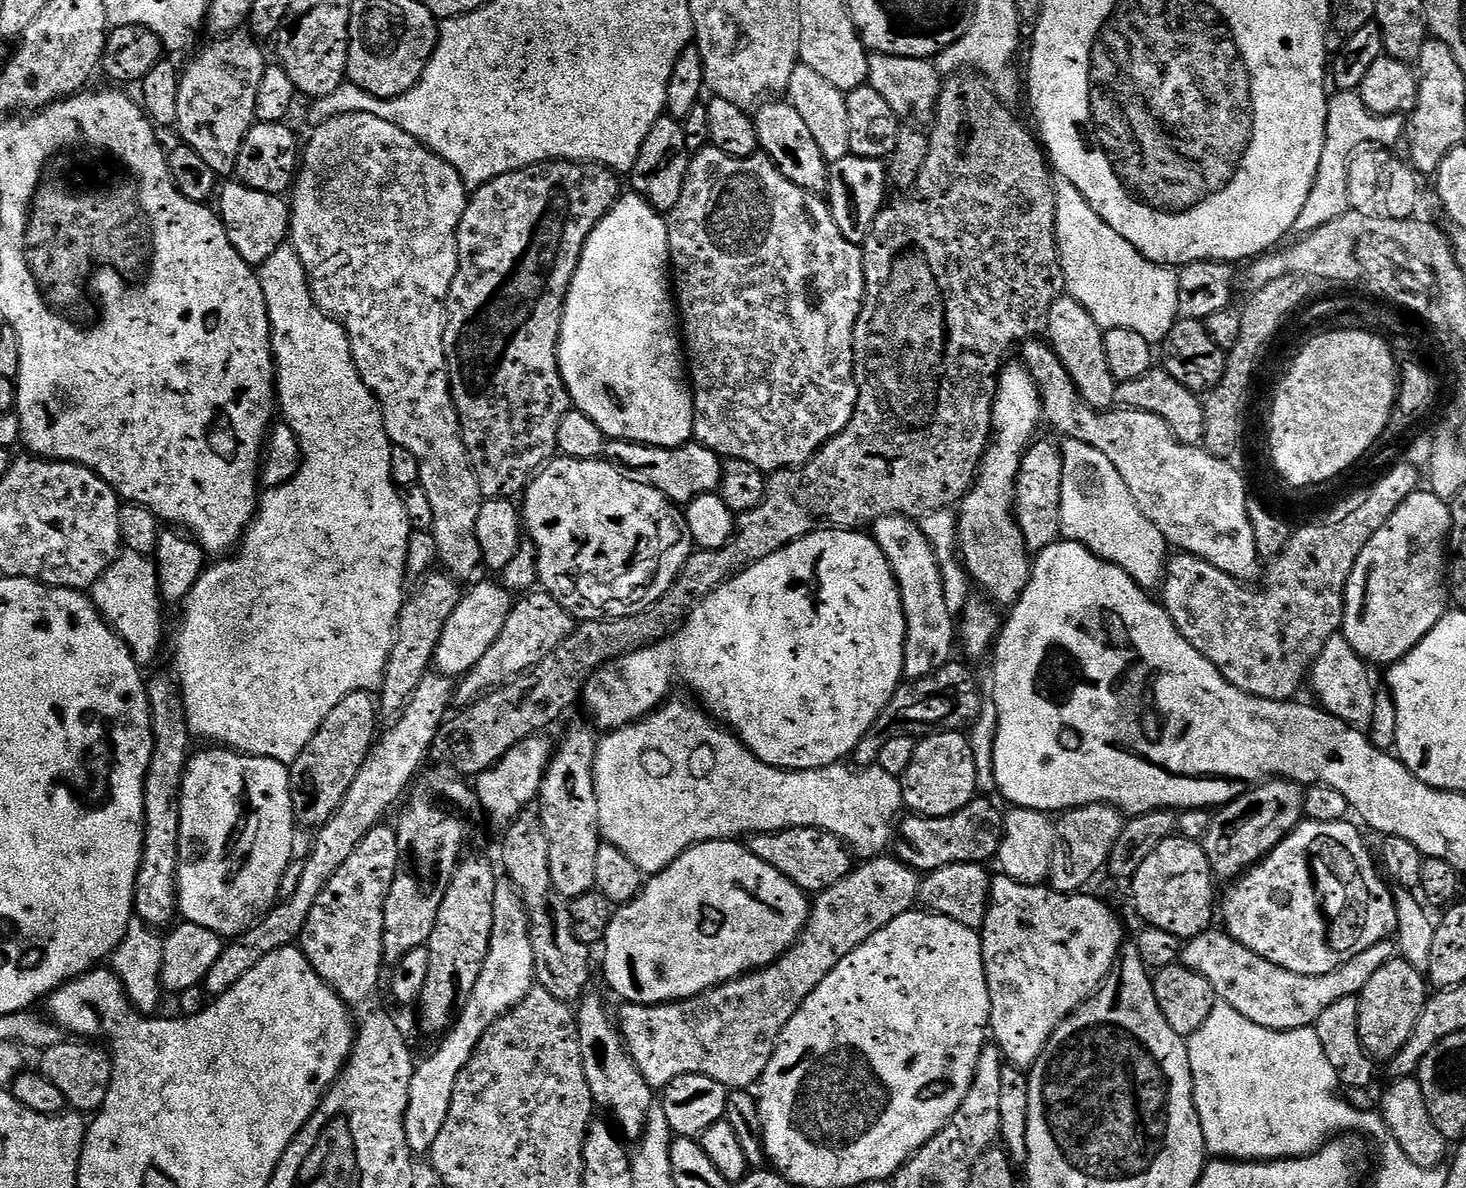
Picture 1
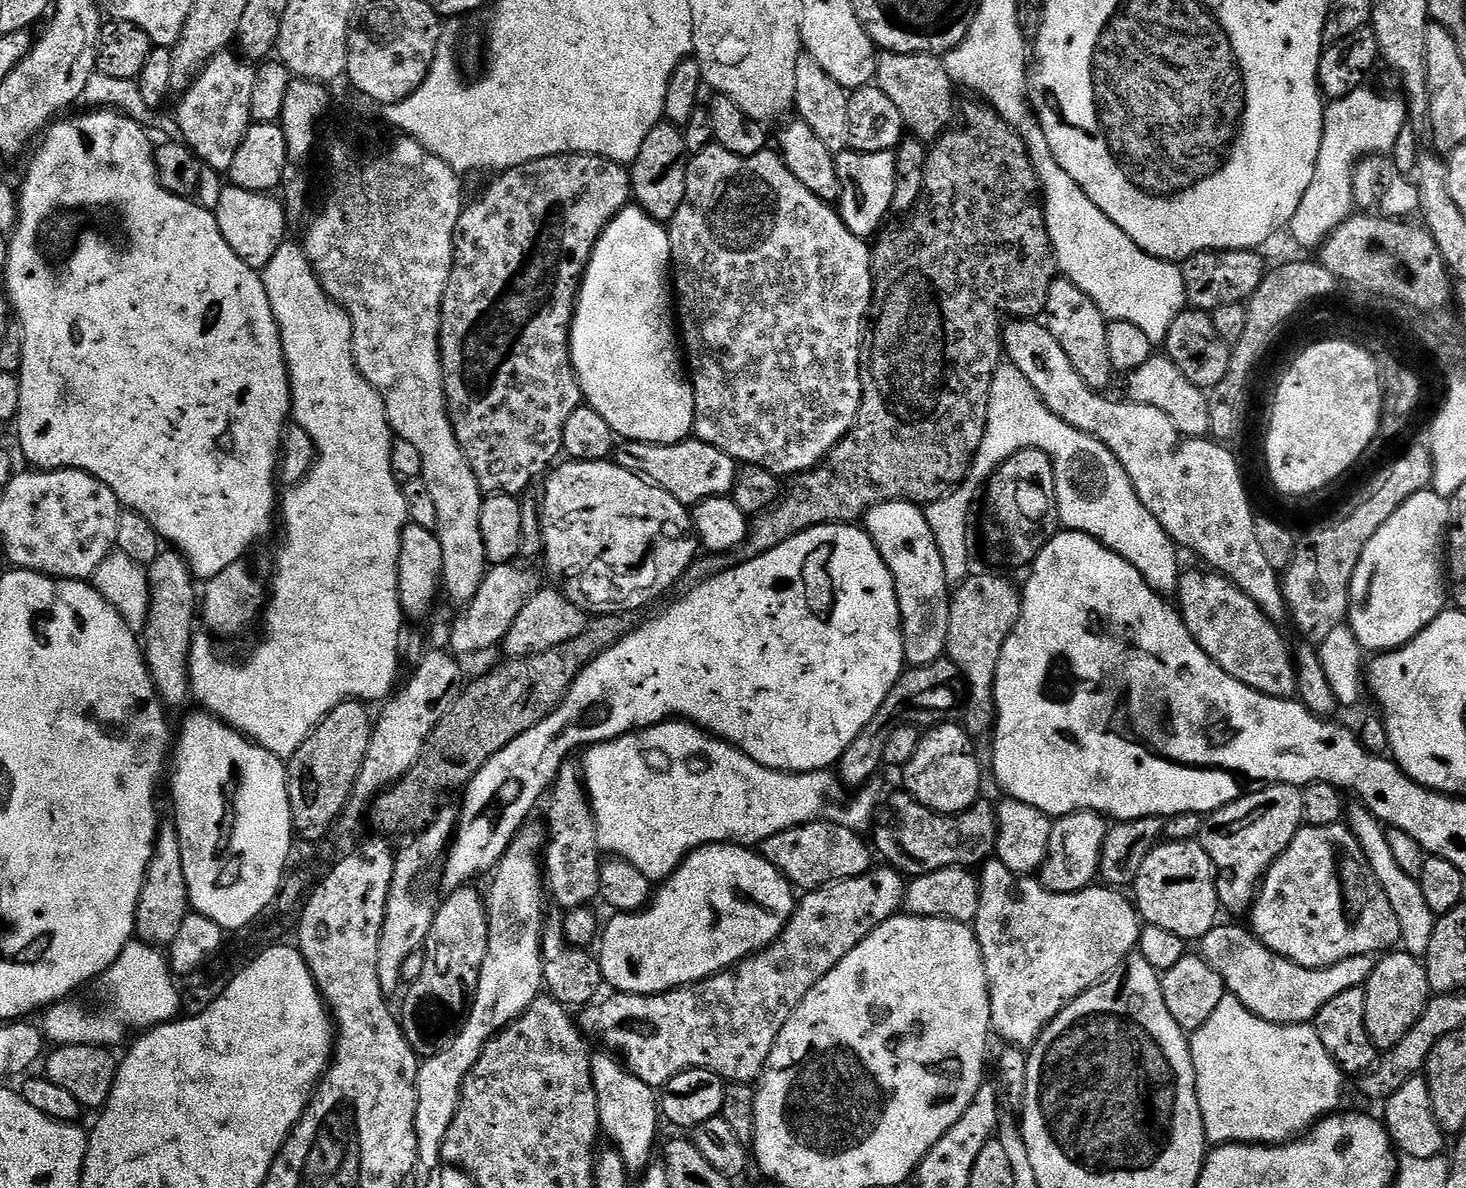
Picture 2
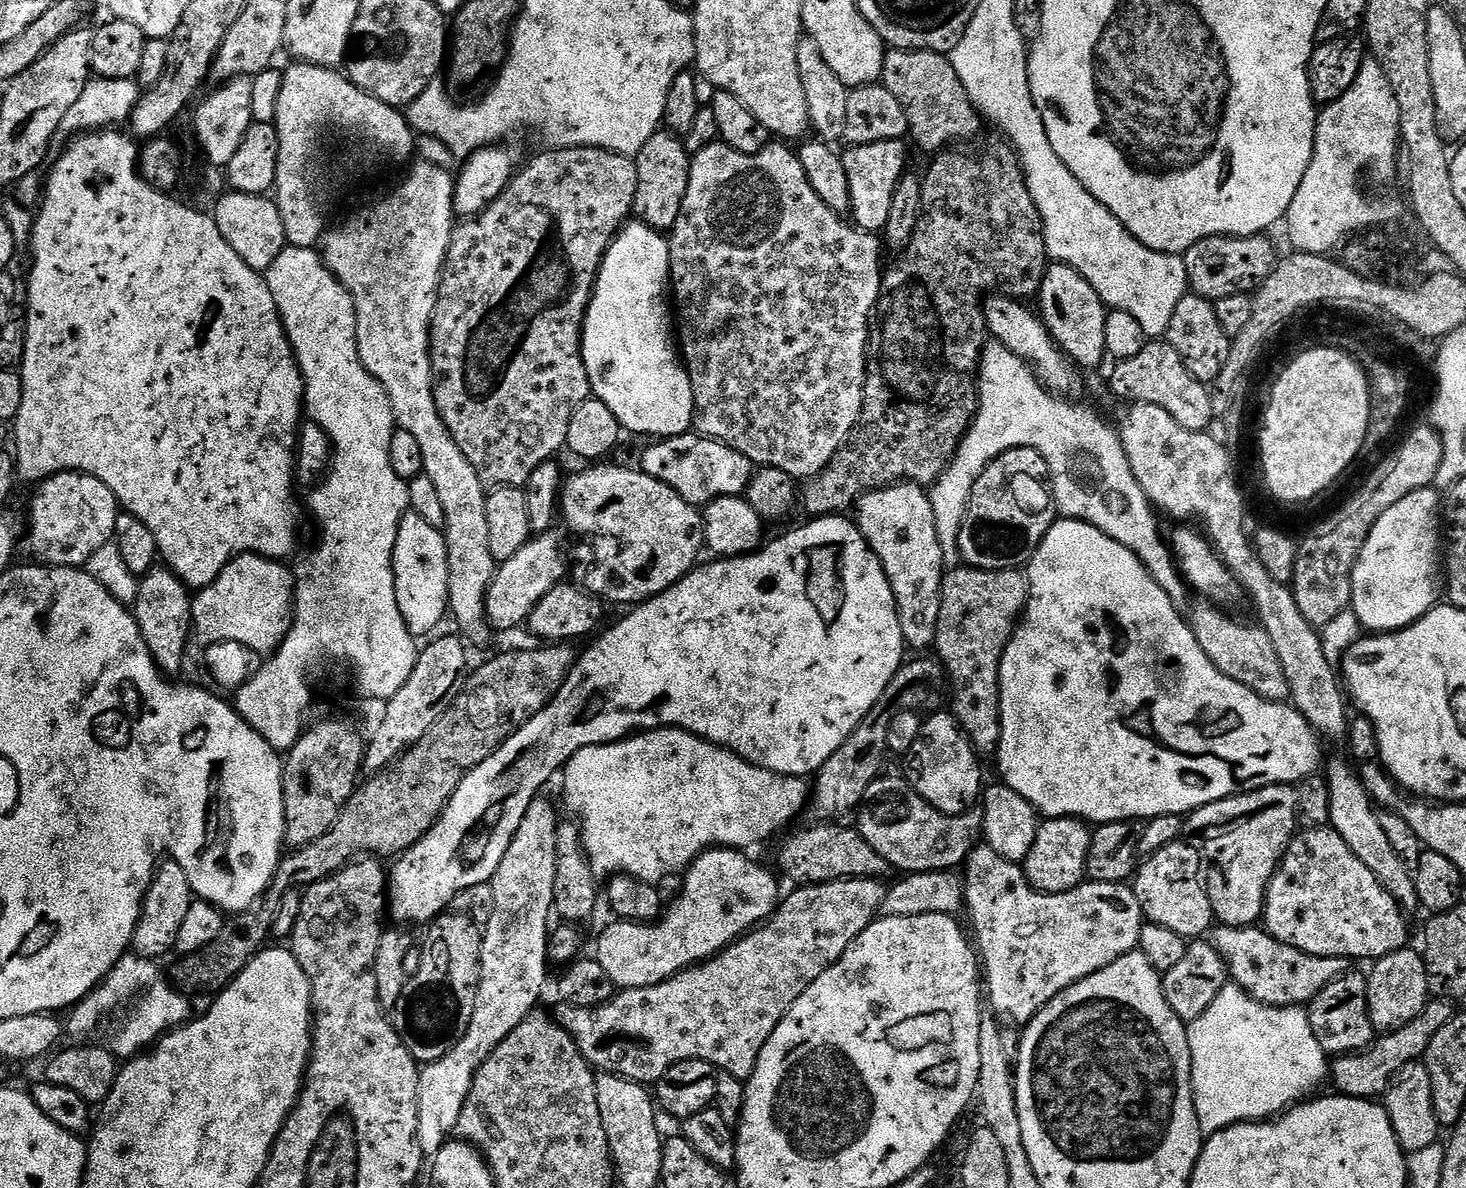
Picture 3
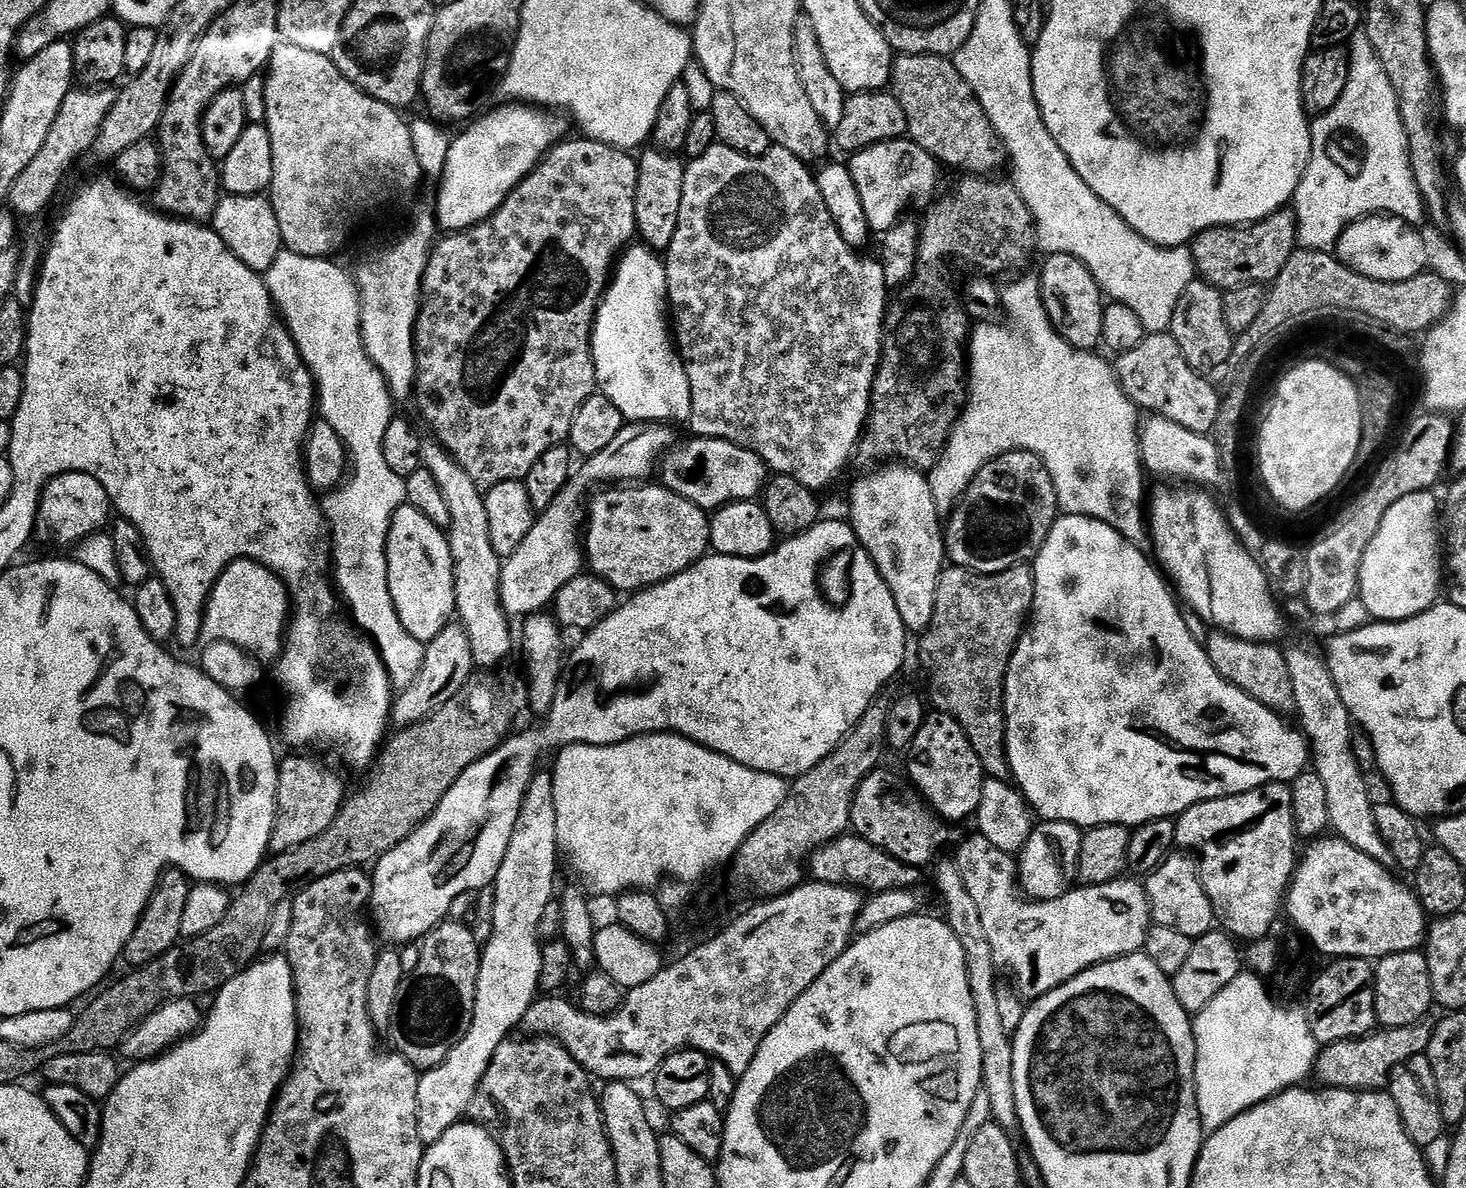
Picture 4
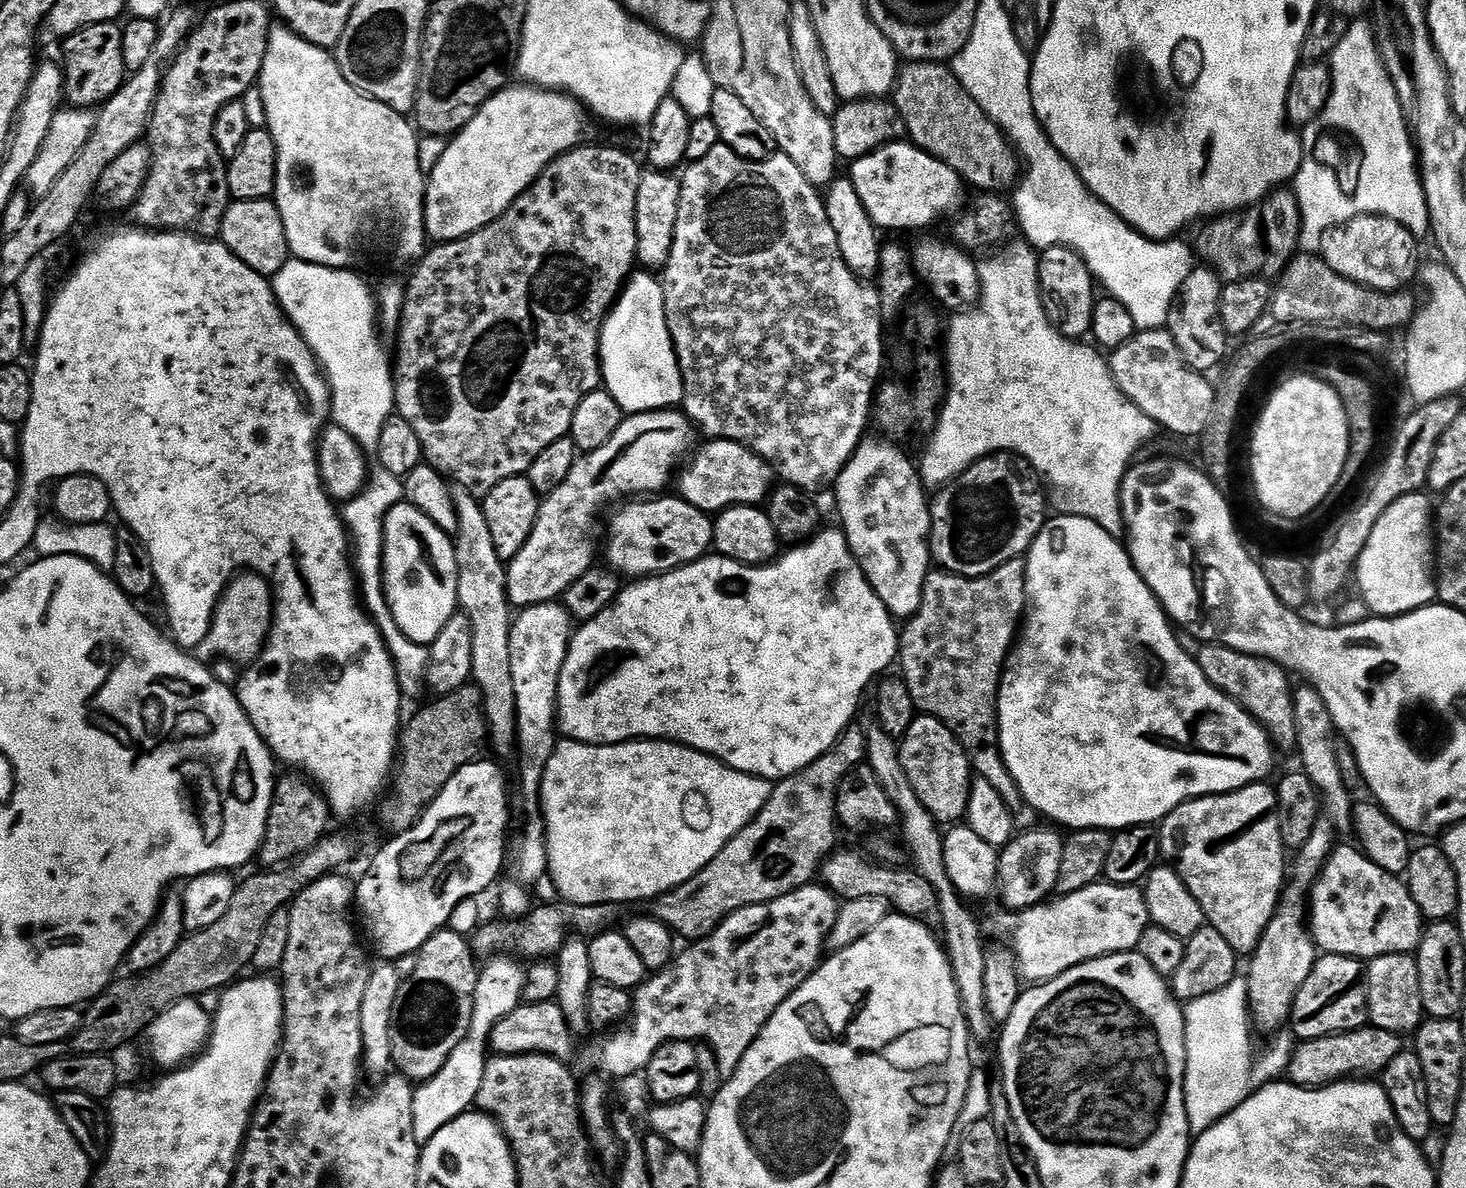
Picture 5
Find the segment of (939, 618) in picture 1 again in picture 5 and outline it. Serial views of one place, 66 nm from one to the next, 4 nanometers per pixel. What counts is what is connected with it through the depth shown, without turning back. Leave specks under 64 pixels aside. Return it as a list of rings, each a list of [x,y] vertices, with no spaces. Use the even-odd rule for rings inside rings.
[[[868,438],[835,477],[835,488],[842,531],[852,551],[866,561],[873,588],[893,617],[911,621],[924,601],[924,586],[933,567],[928,539],[932,536],[934,512],[930,504],[928,508],[929,493],[917,465],[898,445]]]

